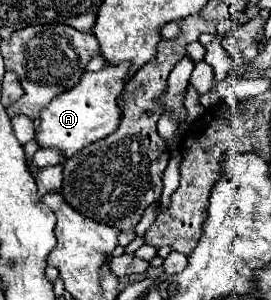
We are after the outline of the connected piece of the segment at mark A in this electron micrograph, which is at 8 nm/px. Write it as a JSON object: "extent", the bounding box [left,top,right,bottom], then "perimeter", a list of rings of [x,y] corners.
{"extent":[34,63,128,159],"perimeter":[[[128,63],[106,65],[96,73],[86,71],[72,89],[56,95],[50,101],[50,105],[40,109],[40,115],[34,121],[34,129],[36,129],[34,141],[38,143],[38,147],[56,149],[66,159],[70,159],[74,153],[78,153],[86,145],[114,133],[116,127],[120,125],[120,109],[116,105],[116,99],[124,89],[126,71],[128,71]]]}

